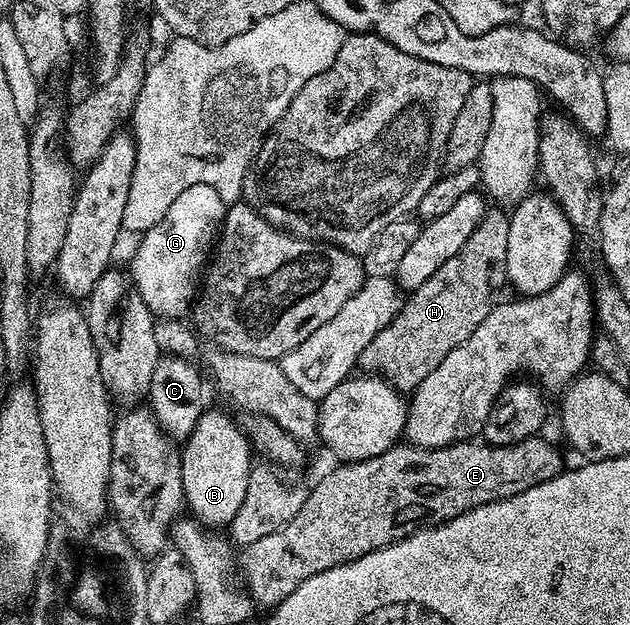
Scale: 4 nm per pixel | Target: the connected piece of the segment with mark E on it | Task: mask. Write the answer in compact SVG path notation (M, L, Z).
M535 436L515 446L488 446L482 440L467 440L465 442L454 442L450 446L441 446L435 450L425 450L422 446L396 444L391 450L384 452L380 456L372 456L368 460L360 460L359 462L342 462L338 464L335 470L328 471L314 487L312 485L309 487L300 512L296 512L296 516L292 516L292 520L288 520L288 524L284 524L284 528L272 532L272 536L263 536L261 540L256 540L256 544L248 544L241 547L240 553L236 558L236 566L240 571L240 578L246 581L246 586L244 585L245 593L249 594L259 607L273 608L280 605L288 596L292 596L292 592L296 592L296 588L300 584L304 584L304 580L308 580L320 572L328 572L332 568L348 564L360 556L371 554L380 548L390 546L393 542L399 542L402 538L407 538L409 534L416 533L417 530L441 526L443 522L452 520L477 506L511 498L536 484L544 484L548 480L552 480L556 475L562 473L564 463L562 463L561 452L552 443L545 442L544 439L545 437Z

